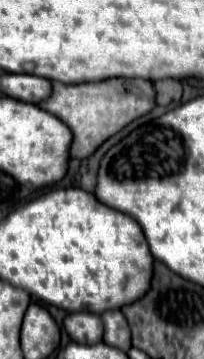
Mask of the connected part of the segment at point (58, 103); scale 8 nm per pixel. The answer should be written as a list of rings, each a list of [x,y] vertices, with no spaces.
[[[114,77],[104,79],[96,83],[78,83],[78,85],[66,85],[60,81],[52,81],[52,93],[46,101],[38,103],[44,111],[50,111],[60,121],[64,121],[72,131],[72,145],[70,145],[70,157],[84,159],[96,151],[98,145],[102,145],[110,135],[126,127],[136,117],[148,113],[154,107],[154,89],[150,81],[144,79],[132,79],[134,93],[130,91],[130,79],[128,77]]]

